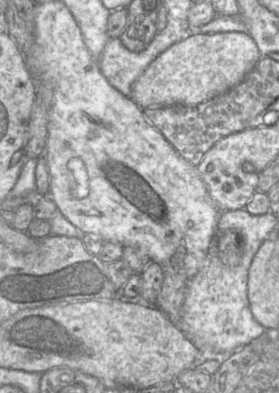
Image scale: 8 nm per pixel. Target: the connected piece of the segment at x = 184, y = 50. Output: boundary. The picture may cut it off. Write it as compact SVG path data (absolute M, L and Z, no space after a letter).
M247 32L192 34L162 52L132 85L131 99L142 109L195 106L220 96L253 70L262 55Z

